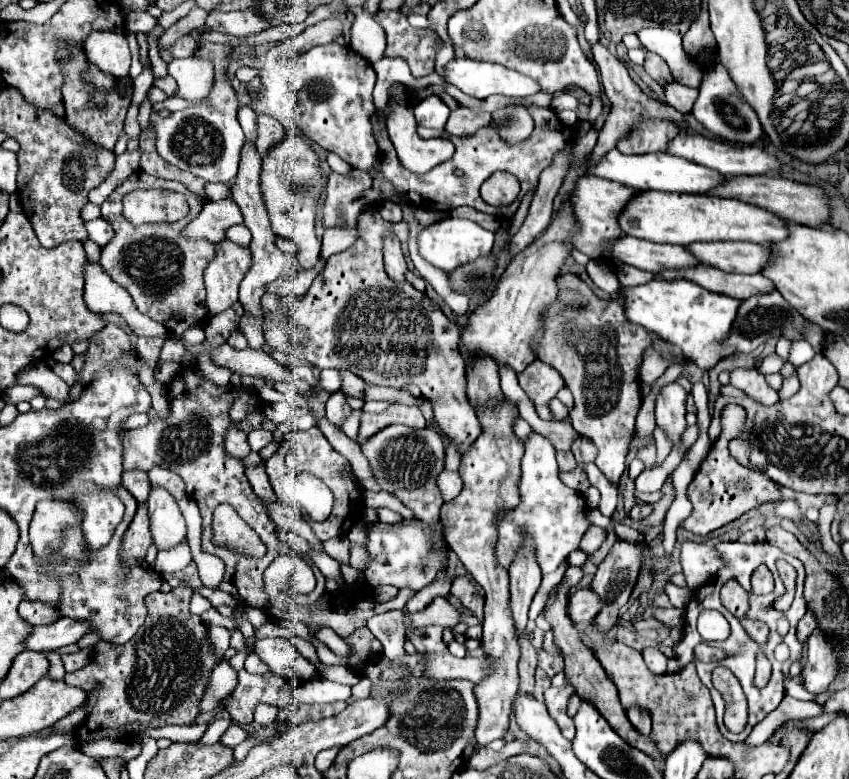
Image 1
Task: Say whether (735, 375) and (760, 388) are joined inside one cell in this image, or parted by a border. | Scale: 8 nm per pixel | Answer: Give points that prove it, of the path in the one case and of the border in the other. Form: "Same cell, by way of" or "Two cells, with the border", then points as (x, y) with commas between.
Same cell, by way of (748, 377)

